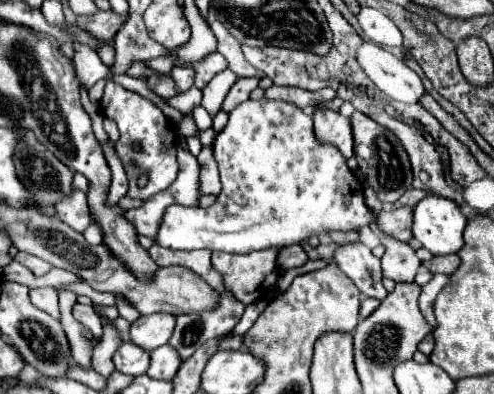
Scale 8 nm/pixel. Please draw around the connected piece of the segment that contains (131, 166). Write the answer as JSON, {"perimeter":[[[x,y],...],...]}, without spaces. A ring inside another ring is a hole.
{"perimeter":[[[109,81],[105,85],[101,109],[103,109],[103,115],[111,117],[121,131],[121,139],[115,143],[115,149],[117,149],[117,153],[125,165],[125,171],[129,175],[129,197],[145,201],[145,199],[153,197],[155,193],[163,191],[165,187],[169,187],[173,183],[173,179],[177,177],[177,157],[175,157],[177,135],[175,135],[173,127],[169,125],[167,117],[163,115],[163,111],[153,101],[149,101],[149,99],[141,97],[139,93],[129,91],[113,81]],[[133,143],[139,143],[143,147],[143,151],[135,153],[131,149]],[[141,173],[149,175],[149,183],[143,189],[137,185],[137,177]]]}

